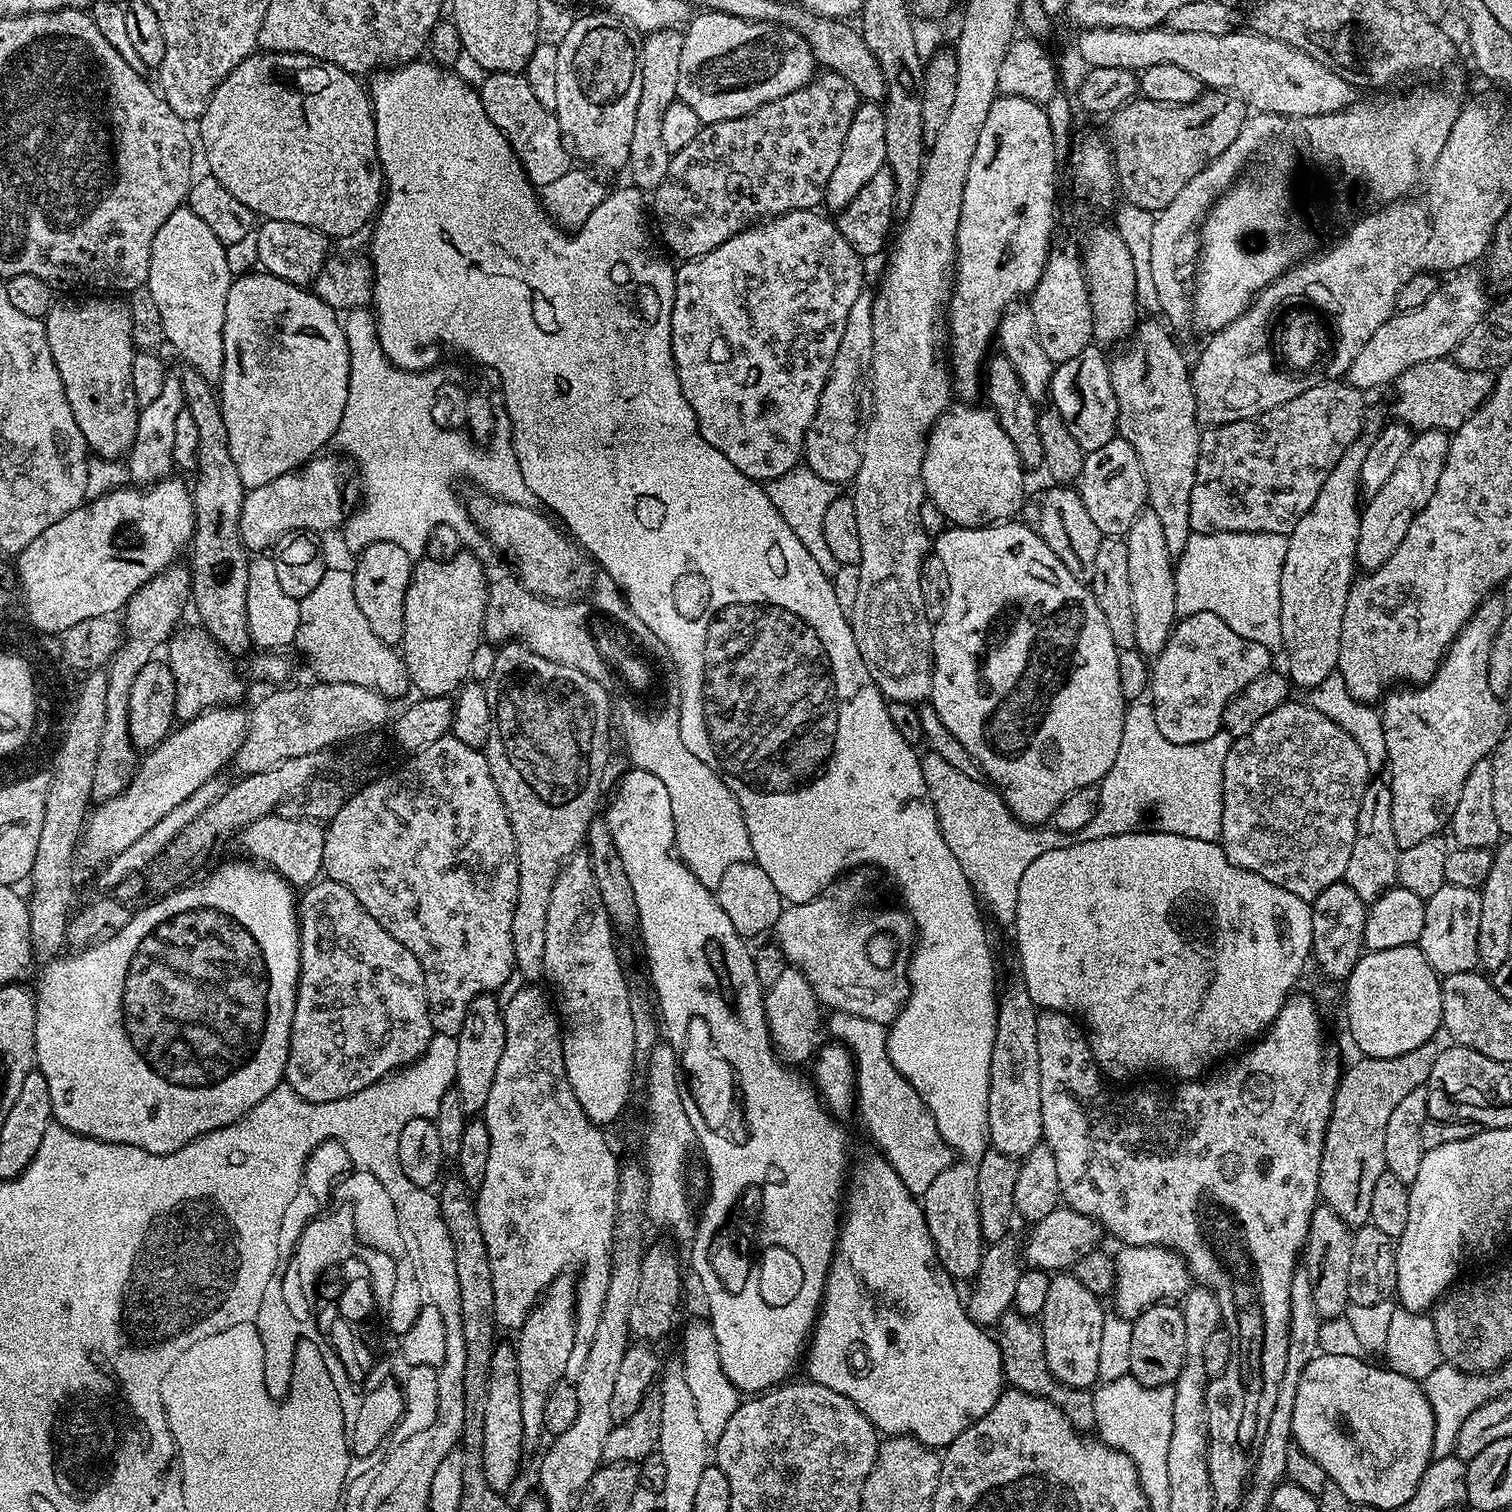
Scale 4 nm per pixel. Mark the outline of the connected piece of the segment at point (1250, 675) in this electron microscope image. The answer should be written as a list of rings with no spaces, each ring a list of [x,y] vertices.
[[[1218,614],[1183,617],[1150,668],[1150,703],[1162,738],[1175,744],[1214,738],[1222,730],[1222,714],[1228,703],[1254,678],[1269,671],[1272,660],[1273,653],[1266,646],[1234,634]]]

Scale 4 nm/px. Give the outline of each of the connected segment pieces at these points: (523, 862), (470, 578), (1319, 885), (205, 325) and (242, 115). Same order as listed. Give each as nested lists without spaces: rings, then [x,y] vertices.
[[[508,642],[497,651],[494,658],[494,674],[490,681],[490,699],[492,701],[492,729],[488,735],[486,755],[490,774],[494,778],[494,786],[498,786],[498,794],[508,811],[510,826],[516,843],[516,857],[518,858],[518,906],[514,910],[514,958],[516,959],[515,971],[525,976],[525,981],[540,982],[545,979],[544,963],[546,962],[546,910],[550,910],[550,894],[554,891],[554,882],[564,868],[569,858],[577,855],[578,849],[584,843],[584,836],[588,832],[590,822],[597,815],[596,803],[600,800],[600,783],[604,780],[604,767],[608,764],[608,727],[614,724],[614,708],[612,700],[608,697],[609,689],[604,687],[585,673],[570,669],[569,666],[558,665],[539,657],[527,647],[524,642]]]
[[[460,550],[449,560],[428,560],[424,558],[413,567],[412,581],[406,590],[404,603],[404,639],[402,657],[405,670],[411,680],[411,687],[425,696],[448,696],[469,679],[470,661],[474,650],[482,643],[484,636],[484,614],[487,610],[489,578],[484,577],[481,557],[467,550]]]
[[[1286,702],[1278,706],[1278,710],[1270,710],[1270,714],[1266,714],[1266,718],[1262,718],[1262,722],[1258,722],[1258,726],[1250,730],[1250,734],[1233,739],[1230,754],[1226,754],[1224,809],[1219,843],[1226,858],[1234,866],[1250,870],[1266,878],[1266,882],[1274,882],[1274,886],[1282,886],[1282,890],[1290,890],[1290,894],[1298,894],[1298,898],[1311,902],[1318,898],[1318,894],[1322,894],[1322,890],[1326,890],[1326,886],[1334,886],[1344,879],[1346,866],[1350,862],[1350,853],[1354,850],[1354,834],[1358,830],[1358,806],[1362,806],[1362,794],[1367,790],[1370,779],[1368,773],[1370,757],[1362,754],[1362,746],[1358,746],[1358,742],[1354,742],[1354,738],[1342,726],[1330,722],[1326,714],[1318,714],[1318,710],[1314,710],[1307,702],[1292,703]]]
[[[181,206],[178,210],[174,210],[174,214],[170,214],[170,218],[166,218],[166,222],[162,222],[162,230],[158,230],[158,234],[154,234],[154,246],[150,254],[150,270],[148,271],[148,283],[146,288],[150,292],[154,303],[158,306],[158,313],[162,318],[162,329],[165,330],[165,341],[167,347],[172,347],[178,355],[184,359],[183,363],[187,367],[198,370],[198,374],[202,374],[202,378],[213,382],[219,381],[222,374],[222,366],[224,365],[224,339],[222,338],[222,330],[226,322],[226,294],[230,294],[230,286],[234,279],[234,271],[228,265],[229,249],[222,242],[218,242],[218,238],[214,238],[214,234],[210,231],[210,226],[206,226],[206,222],[202,222],[202,218],[198,218],[198,214],[194,214],[187,206]]]
[[[263,50],[257,51],[255,54],[248,56],[241,64],[234,66],[234,70],[230,70],[230,74],[227,78],[219,84],[214,90],[214,94],[210,98],[210,102],[206,106],[206,110],[201,114],[198,121],[198,127],[200,127],[200,140],[198,136],[198,144],[204,147],[204,160],[208,163],[207,171],[218,182],[222,182],[222,186],[226,186],[226,190],[230,190],[230,194],[234,194],[234,198],[238,198],[238,202],[242,202],[242,206],[246,206],[254,214],[261,212],[261,217],[264,220],[289,220],[290,222],[298,222],[302,226],[310,226],[314,230],[324,233],[329,238],[335,238],[335,236],[352,236],[364,223],[371,221],[373,217],[377,215],[378,209],[382,203],[382,197],[386,191],[386,185],[384,183],[384,170],[376,153],[376,117],[372,111],[372,97],[369,89],[364,88],[359,84],[357,77],[353,73],[342,70],[338,66],[334,66],[330,62],[325,60],[316,60],[312,56],[304,56],[301,52],[265,52]]]

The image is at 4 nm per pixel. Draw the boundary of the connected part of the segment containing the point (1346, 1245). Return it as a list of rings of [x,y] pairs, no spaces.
[[[1323,1202],[1317,1203],[1310,1218],[1310,1230],[1304,1243],[1302,1262],[1306,1267],[1310,1286],[1314,1294],[1314,1306],[1321,1318],[1333,1320],[1345,1315],[1349,1306],[1350,1294],[1350,1250],[1352,1249],[1353,1229]]]

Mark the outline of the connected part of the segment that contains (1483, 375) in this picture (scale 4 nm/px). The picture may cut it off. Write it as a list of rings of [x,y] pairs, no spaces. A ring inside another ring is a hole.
[[[1452,358],[1427,360],[1410,366],[1395,380],[1396,401],[1392,408],[1396,411],[1395,419],[1416,432],[1429,432],[1432,428],[1455,430],[1483,406],[1493,387],[1493,373],[1466,370]]]

